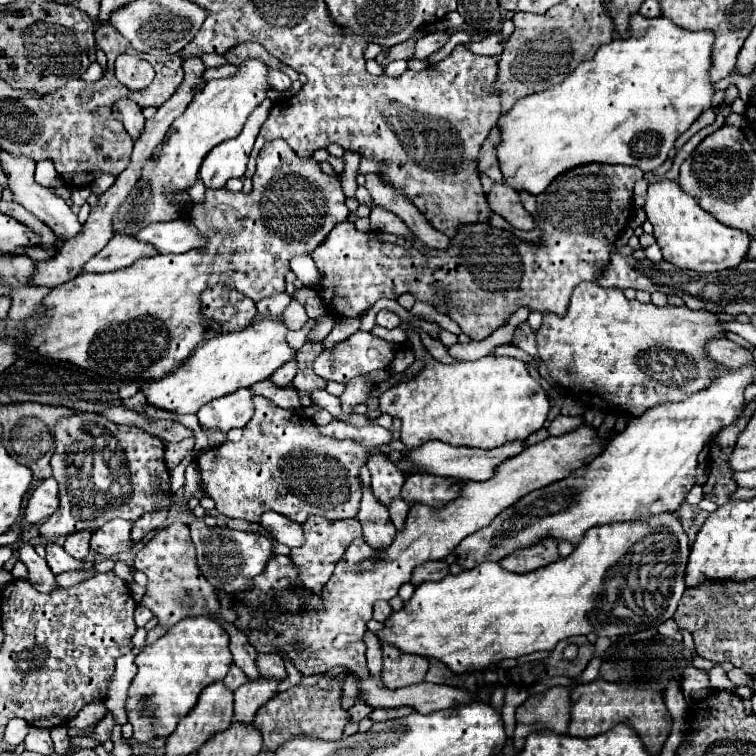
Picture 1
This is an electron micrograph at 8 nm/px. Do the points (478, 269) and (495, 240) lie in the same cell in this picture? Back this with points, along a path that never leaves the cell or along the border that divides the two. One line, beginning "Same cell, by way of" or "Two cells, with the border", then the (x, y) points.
Same cell, by way of (491, 257)

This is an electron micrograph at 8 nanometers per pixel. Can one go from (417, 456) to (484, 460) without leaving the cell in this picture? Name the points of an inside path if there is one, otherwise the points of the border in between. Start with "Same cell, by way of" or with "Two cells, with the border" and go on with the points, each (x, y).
Same cell, by way of (472, 468)

